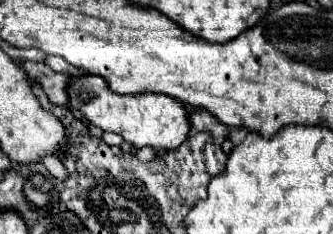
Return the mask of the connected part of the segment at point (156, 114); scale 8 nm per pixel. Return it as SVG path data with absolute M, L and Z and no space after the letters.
M86 75L82 79L74 79L68 87L70 105L80 109L84 117L108 133L118 133L124 141L128 141L134 149L152 147L156 153L172 151L180 147L180 143L190 137L190 115L182 101L166 97L166 95L118 95L110 89L106 79L98 75Z

